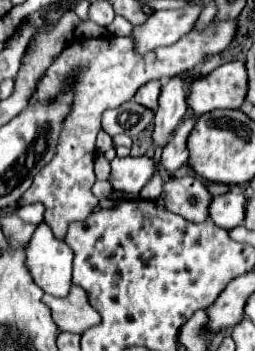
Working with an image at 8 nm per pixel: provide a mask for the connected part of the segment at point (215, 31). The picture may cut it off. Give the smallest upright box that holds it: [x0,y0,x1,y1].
[17,19,239,239]

